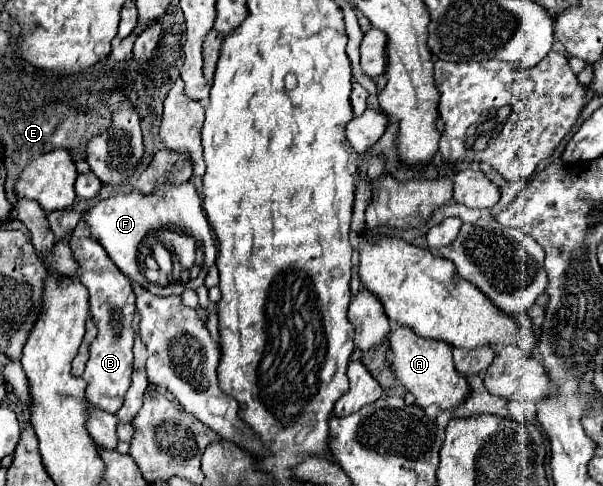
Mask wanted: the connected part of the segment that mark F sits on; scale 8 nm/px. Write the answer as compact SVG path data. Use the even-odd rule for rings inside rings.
M162 182L158 186L158 190L150 196L144 196L140 192L128 192L128 194L116 194L112 198L100 200L98 204L94 204L90 210L86 210L80 220L86 224L86 228L90 230L92 238L98 240L102 244L102 248L106 250L108 258L132 280L136 280L138 284L142 284L148 292L158 294L158 296L174 296L174 294L182 294L186 288L198 288L204 282L204 276L208 272L208 268L214 264L216 260L216 238L214 232L202 212L202 204L200 198L196 194L196 188L192 186L192 182L184 182L180 186L172 186ZM164 228L176 228L184 234L194 236L202 246L204 246L204 264L202 270L198 274L198 278L190 280L188 284L170 284L170 286L158 286L148 282L146 278L142 278L142 270L138 268L138 244L142 244L146 240L146 236L150 236L152 232L160 232Z

